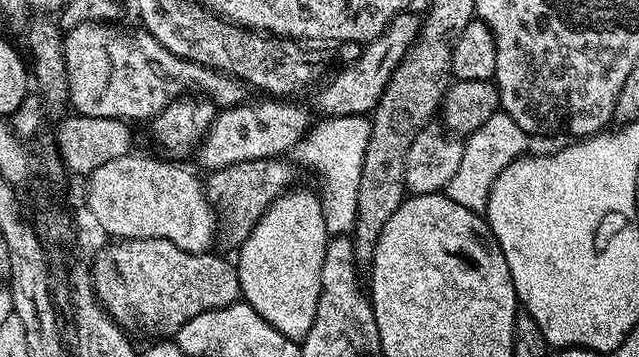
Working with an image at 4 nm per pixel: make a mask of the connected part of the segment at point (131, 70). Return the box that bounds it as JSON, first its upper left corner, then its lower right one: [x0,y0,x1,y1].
[63,20,246,122]

